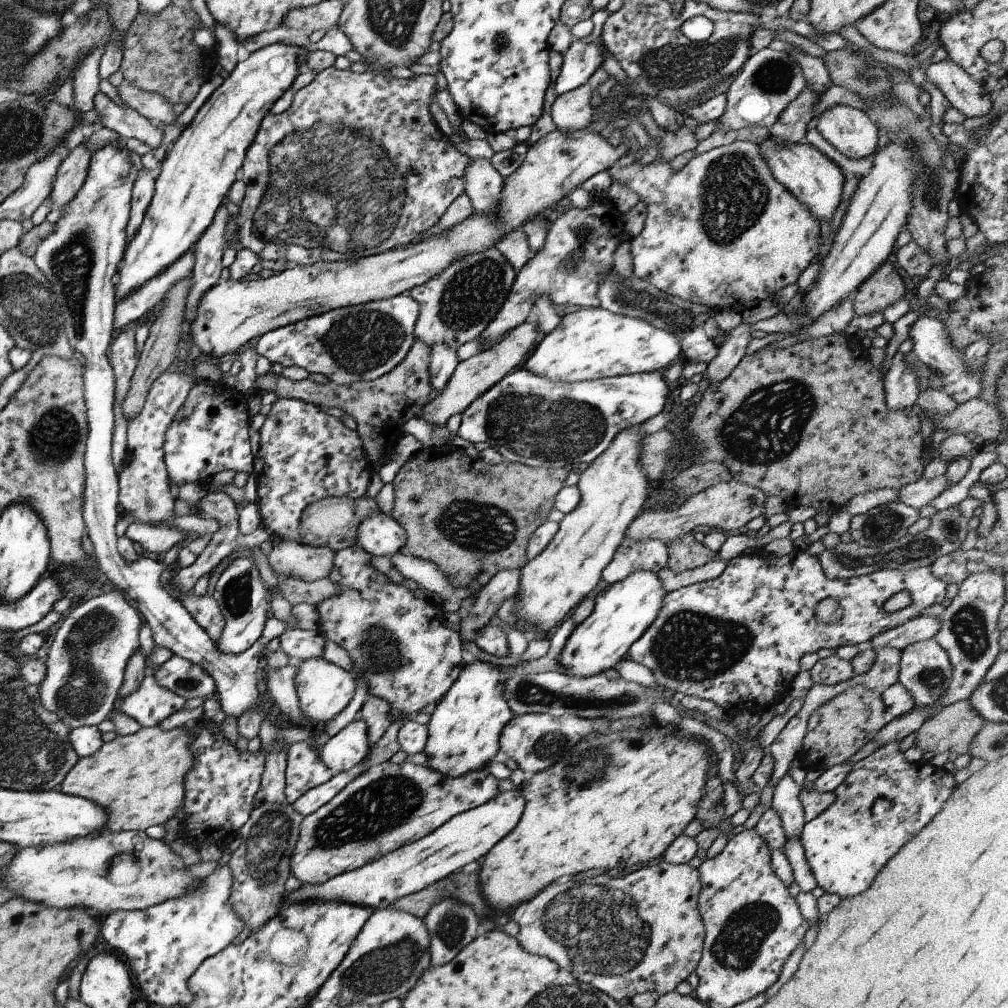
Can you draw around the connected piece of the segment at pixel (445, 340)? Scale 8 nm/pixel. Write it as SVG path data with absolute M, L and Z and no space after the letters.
M494 246L451 260L441 274L407 292L418 305L418 318L413 330L415 340L429 347L447 344L455 349L475 340L497 316L515 276L515 269Z

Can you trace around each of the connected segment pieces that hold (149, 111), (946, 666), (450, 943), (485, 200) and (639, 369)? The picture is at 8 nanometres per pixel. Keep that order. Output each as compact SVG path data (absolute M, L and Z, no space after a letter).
M122 81L115 90L117 90L122 104L133 108L143 118L147 118L155 124L161 122L161 126L167 126L178 117L173 114L173 104L169 104L159 94L137 89L126 81Z
M933 637L921 642L913 642L911 646L903 648L899 662L898 682L903 686L913 700L915 708L927 708L931 706L947 688L949 688L951 666L945 654L945 650L936 644Z
M455 898L435 902L423 916L425 930L429 932L430 965L437 967L447 964L461 948L477 937L478 923L470 905Z
M474 158L465 166L464 194L471 200L477 214L493 214L497 218L503 178L488 160Z
M581 307L561 317L561 322L534 346L522 368L547 380L580 382L655 372L677 361L684 361L683 350L671 332L600 307Z

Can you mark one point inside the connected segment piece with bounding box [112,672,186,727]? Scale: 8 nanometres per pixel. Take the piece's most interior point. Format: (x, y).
(149, 704)

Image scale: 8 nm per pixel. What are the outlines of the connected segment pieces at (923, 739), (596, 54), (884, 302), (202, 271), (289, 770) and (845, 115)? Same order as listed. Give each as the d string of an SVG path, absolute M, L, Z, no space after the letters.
M961 700L941 710L925 720L916 731L914 746L922 753L933 752L941 755L955 752L957 755L967 754L975 734L987 726L969 704L969 700Z
M574 38L569 48L563 52L562 66L549 91L550 97L555 98L585 85L591 74L597 70L597 66L602 66L603 47L600 40L585 44Z
M886 262L871 274L871 278L867 278L867 282L859 286L859 290L855 291L854 315L865 316L883 312L891 304L901 300L905 296L905 291L903 280L893 266Z
M221 202L213 216L211 225L193 246L194 266L191 270L191 286L185 298L185 319L189 322L195 318L195 308L199 298L218 282L221 267L221 258L228 246L225 240L229 212L227 206Z
M307 741L295 742L286 752L284 792L288 804L292 804L307 790L325 784L337 772L329 770L315 754Z
M833 106L819 114L815 130L837 152L858 160L876 152L878 129L866 113L851 106Z

